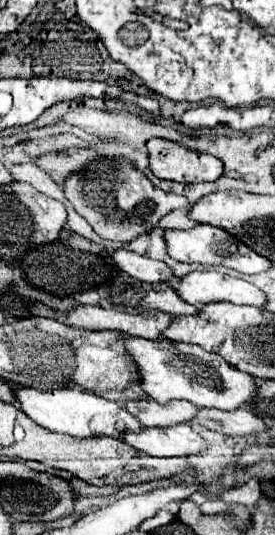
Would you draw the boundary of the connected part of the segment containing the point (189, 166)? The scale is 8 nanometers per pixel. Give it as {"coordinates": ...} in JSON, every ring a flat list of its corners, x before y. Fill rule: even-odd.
{"coordinates":[[153,138,147,142,147,150,153,174,163,180,197,184,213,182,223,174,223,164,219,158,187,150,171,140]]}

